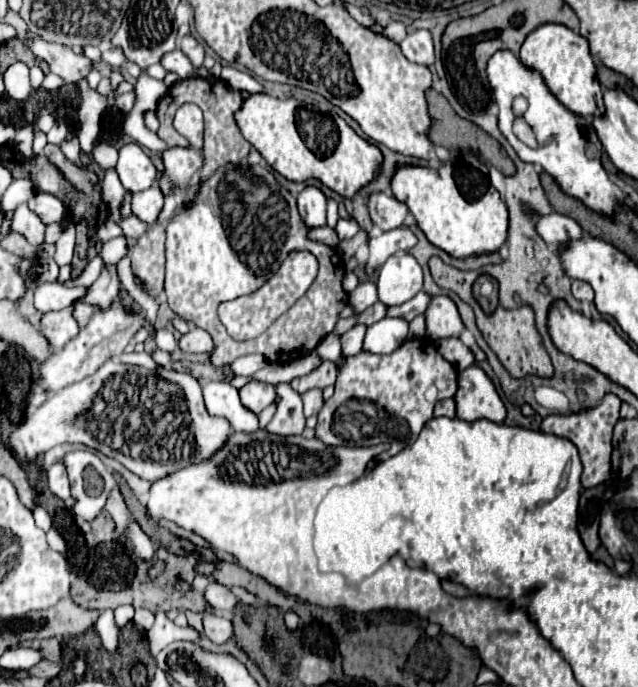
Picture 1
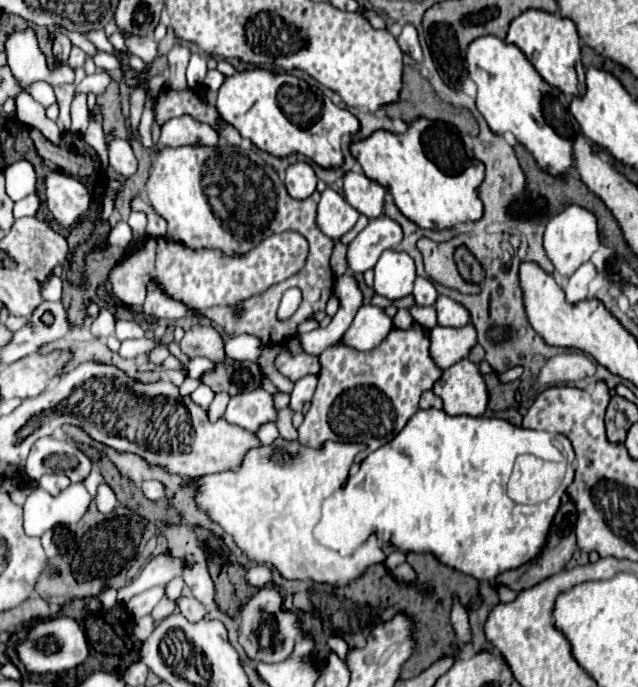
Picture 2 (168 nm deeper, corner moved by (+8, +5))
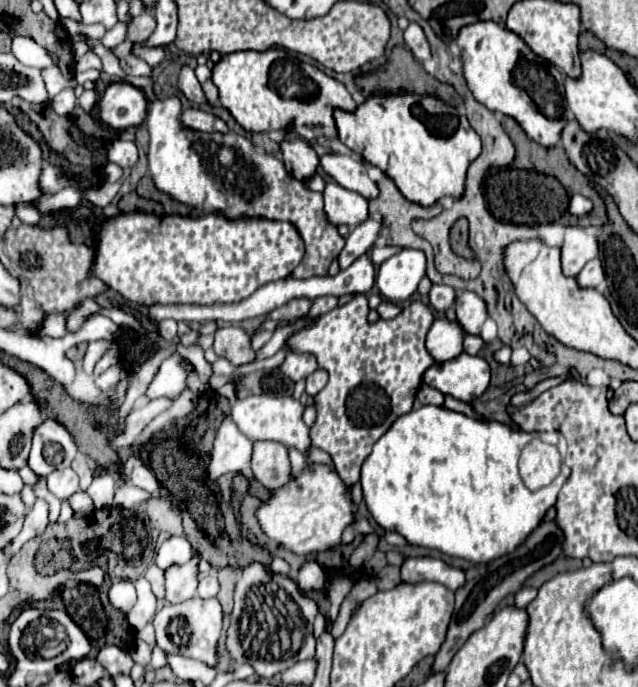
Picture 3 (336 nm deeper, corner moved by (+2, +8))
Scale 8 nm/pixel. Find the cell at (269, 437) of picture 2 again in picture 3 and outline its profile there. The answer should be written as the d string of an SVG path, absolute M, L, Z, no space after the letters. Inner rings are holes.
M289 447L289 461L291 461L291 467L293 467L293 471L295 473L299 473L299 469L303 469L303 465L305 465L305 455L299 451L299 449L295 449L295 447Z

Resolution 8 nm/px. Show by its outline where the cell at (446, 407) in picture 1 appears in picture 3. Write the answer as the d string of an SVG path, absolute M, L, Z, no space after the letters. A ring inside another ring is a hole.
M421 385L419 393L417 393L417 401L421 405L443 405L443 399L445 399L443 393L433 389L433 387L429 387L429 385Z

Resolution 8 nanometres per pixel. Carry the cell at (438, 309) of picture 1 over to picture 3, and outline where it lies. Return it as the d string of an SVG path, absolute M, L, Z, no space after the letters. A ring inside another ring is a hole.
M463 291L461 295L457 295L455 313L457 313L457 321L463 325L463 329L473 335L477 335L481 331L481 325L487 319L487 309L485 309L483 299L471 291Z

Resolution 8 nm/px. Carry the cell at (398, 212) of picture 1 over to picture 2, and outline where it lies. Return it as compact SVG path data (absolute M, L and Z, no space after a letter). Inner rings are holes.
M351 170L343 176L343 192L345 200L367 218L383 214L385 188L375 180L369 180L361 170Z

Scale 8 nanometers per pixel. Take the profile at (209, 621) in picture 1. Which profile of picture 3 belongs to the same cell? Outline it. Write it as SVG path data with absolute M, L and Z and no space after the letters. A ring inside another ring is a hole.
M199 555L181 567L171 567L165 571L169 603L183 603L197 597L197 563Z

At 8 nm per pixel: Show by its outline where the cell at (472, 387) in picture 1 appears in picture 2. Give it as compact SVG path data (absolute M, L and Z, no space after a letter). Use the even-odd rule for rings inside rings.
M461 360L443 370L441 380L433 384L433 392L443 400L447 414L481 416L489 400L483 376L471 360Z

